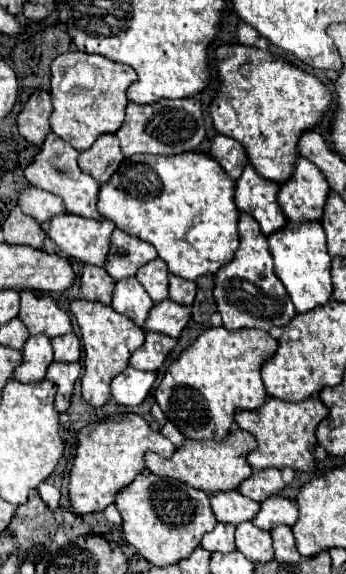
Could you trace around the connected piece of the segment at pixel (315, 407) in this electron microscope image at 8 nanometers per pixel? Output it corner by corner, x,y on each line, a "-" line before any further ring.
318,396
304,402
284,402
278,398
268,398
266,404
256,412
236,412
236,424
258,440
258,450
248,456
248,464
254,470
282,470
288,466
300,472
316,472
316,456
312,452
312,448
316,446
314,430
326,416
328,408

